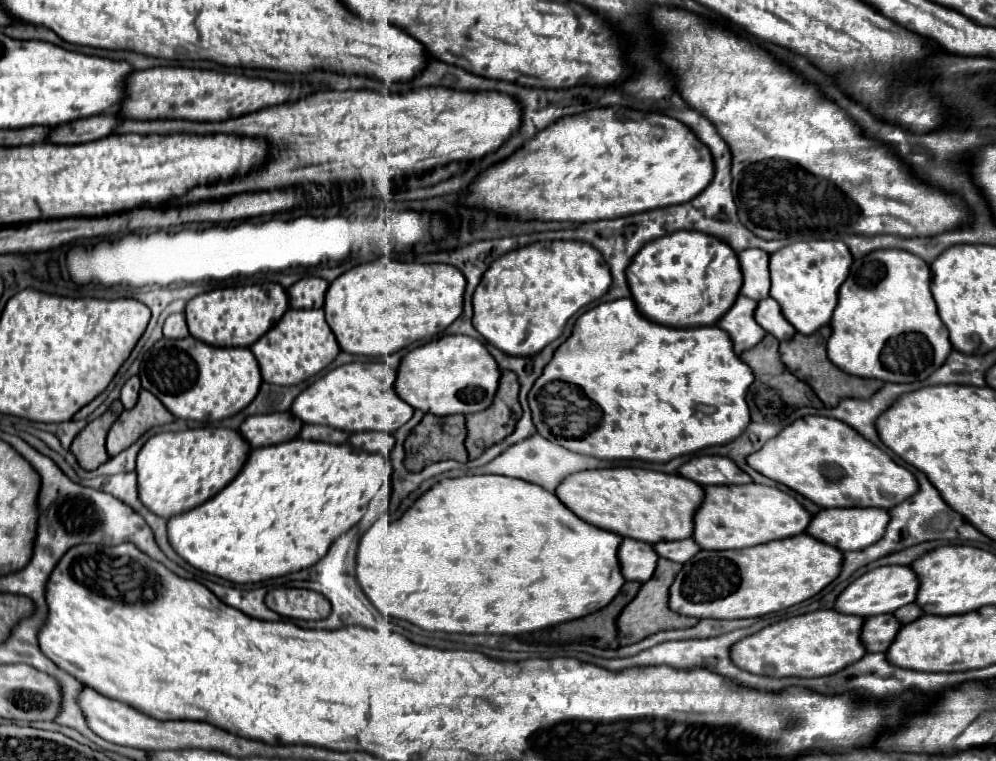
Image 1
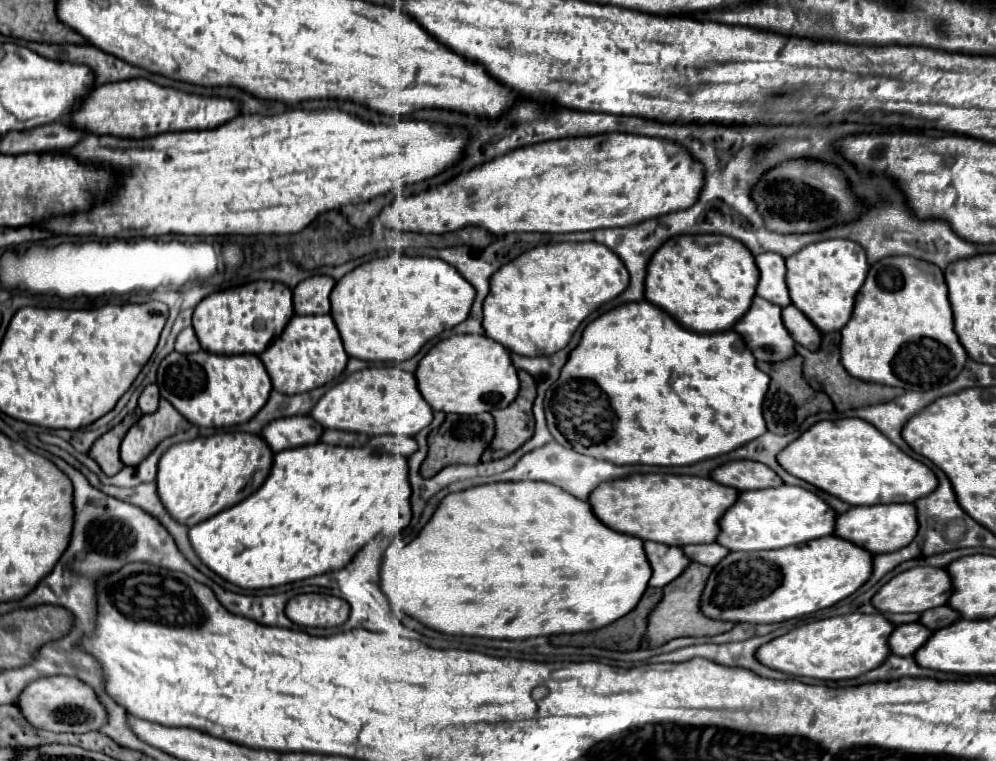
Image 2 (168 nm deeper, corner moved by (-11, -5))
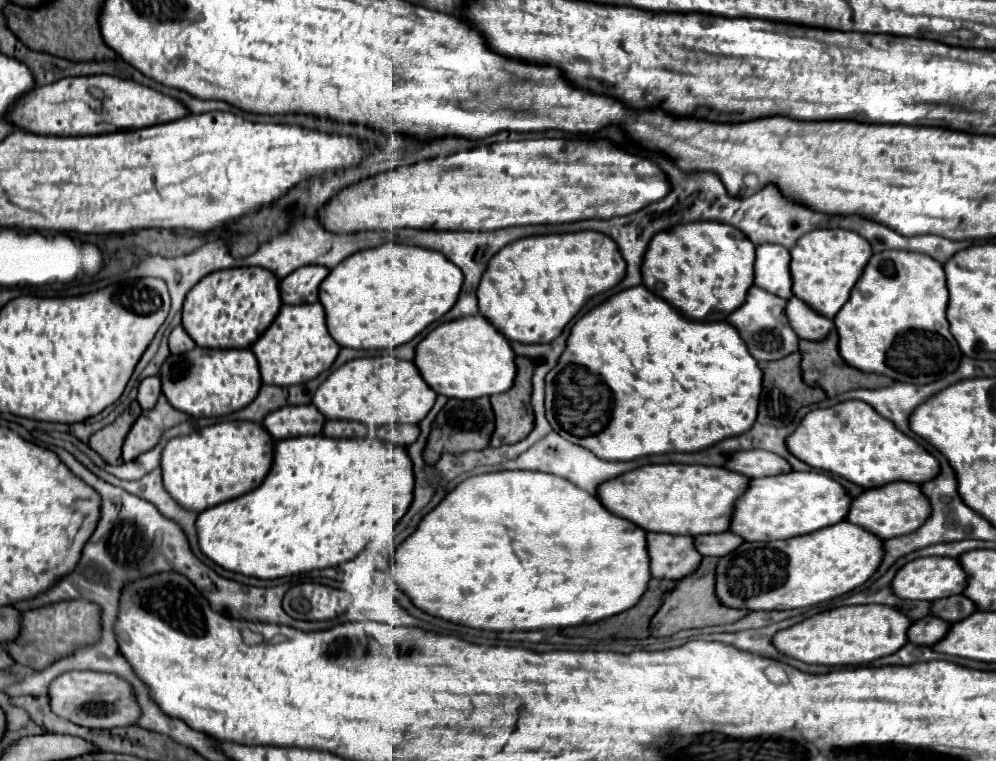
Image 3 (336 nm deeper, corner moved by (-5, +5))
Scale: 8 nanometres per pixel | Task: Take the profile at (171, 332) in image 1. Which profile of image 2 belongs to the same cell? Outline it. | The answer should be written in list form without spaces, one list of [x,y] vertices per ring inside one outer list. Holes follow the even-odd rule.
[[[186,327],[178,339],[176,339],[176,351],[180,353],[196,353],[200,349],[200,341],[196,339],[196,333],[192,327]]]

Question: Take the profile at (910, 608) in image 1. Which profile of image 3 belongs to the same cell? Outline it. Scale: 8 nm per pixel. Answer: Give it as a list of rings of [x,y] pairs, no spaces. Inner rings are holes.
[[[956,595],[956,597],[948,597],[948,599],[940,599],[932,603],[932,615],[948,623],[958,623],[970,617],[974,611],[978,611],[978,607],[964,595]]]

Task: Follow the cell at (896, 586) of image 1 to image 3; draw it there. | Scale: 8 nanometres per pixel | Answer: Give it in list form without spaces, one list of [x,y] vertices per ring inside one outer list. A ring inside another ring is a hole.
[[[922,557],[906,563],[894,577],[892,587],[894,593],[902,599],[924,599],[924,601],[936,601],[950,595],[960,595],[966,587],[966,573],[958,559],[952,557]]]

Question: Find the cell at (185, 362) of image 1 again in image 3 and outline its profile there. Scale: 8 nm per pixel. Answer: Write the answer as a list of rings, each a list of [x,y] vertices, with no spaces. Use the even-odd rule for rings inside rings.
[[[194,347],[182,355],[170,355],[160,371],[162,393],[174,405],[192,417],[222,417],[248,405],[260,385],[258,361],[250,349],[202,349]]]

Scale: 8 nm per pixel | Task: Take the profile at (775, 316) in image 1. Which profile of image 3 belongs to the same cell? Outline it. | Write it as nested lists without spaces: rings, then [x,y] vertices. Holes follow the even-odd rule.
[[[792,297],[786,307],[786,315],[790,319],[792,329],[800,339],[808,341],[822,341],[834,327],[834,321],[816,313],[810,305],[806,305],[802,299]]]

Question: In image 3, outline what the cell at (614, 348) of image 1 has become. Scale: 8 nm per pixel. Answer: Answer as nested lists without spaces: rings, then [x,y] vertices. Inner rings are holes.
[[[638,285],[612,295],[608,301],[594,307],[574,323],[566,343],[566,351],[562,353],[558,365],[546,375],[546,419],[560,437],[592,451],[596,457],[604,461],[632,461],[644,455],[660,455],[660,453],[674,453],[674,451],[694,453],[694,451],[708,449],[726,437],[734,437],[748,431],[756,421],[760,391],[762,391],[762,371],[758,367],[758,361],[748,353],[742,337],[736,333],[736,329],[730,323],[726,321],[704,323],[704,321],[686,319],[664,299],[650,293],[644,285]]]

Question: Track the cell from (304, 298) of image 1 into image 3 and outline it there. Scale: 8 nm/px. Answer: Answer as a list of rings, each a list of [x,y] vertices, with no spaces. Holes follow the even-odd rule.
[[[306,265],[280,281],[280,299],[286,305],[318,301],[318,285],[328,275],[322,265]]]

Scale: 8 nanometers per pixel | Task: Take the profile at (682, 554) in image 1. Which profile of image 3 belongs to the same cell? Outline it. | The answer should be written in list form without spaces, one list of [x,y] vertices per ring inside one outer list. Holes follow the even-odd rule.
[[[730,531],[716,533],[716,535],[700,535],[694,539],[694,545],[702,555],[714,555],[714,557],[724,557],[732,553],[732,549],[738,549],[742,543],[744,539]]]

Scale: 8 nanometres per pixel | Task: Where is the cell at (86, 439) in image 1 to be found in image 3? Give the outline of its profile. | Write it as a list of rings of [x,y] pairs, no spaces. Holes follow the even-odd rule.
[[[130,411],[118,415],[112,425],[106,425],[98,433],[90,437],[90,447],[110,465],[122,465],[122,443],[134,425],[134,417]]]

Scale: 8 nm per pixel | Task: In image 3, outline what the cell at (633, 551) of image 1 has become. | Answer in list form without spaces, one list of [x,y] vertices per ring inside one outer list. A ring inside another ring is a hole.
[[[648,533],[650,571],[656,579],[678,581],[692,575],[702,561],[702,555],[694,547],[694,539],[686,535]]]

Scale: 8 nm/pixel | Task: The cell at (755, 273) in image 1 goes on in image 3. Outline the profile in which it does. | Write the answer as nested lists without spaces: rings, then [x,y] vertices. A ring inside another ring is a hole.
[[[772,243],[756,247],[754,283],[772,295],[790,299],[794,295],[790,277],[790,251]]]

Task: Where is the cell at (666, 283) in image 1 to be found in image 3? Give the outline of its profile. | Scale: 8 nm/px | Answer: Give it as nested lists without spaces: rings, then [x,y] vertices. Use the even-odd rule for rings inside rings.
[[[694,221],[680,223],[672,229],[656,233],[652,237],[642,263],[642,283],[656,297],[664,297],[676,311],[694,321],[726,321],[732,311],[736,311],[744,301],[746,293],[754,283],[754,245],[736,227],[718,221]]]

